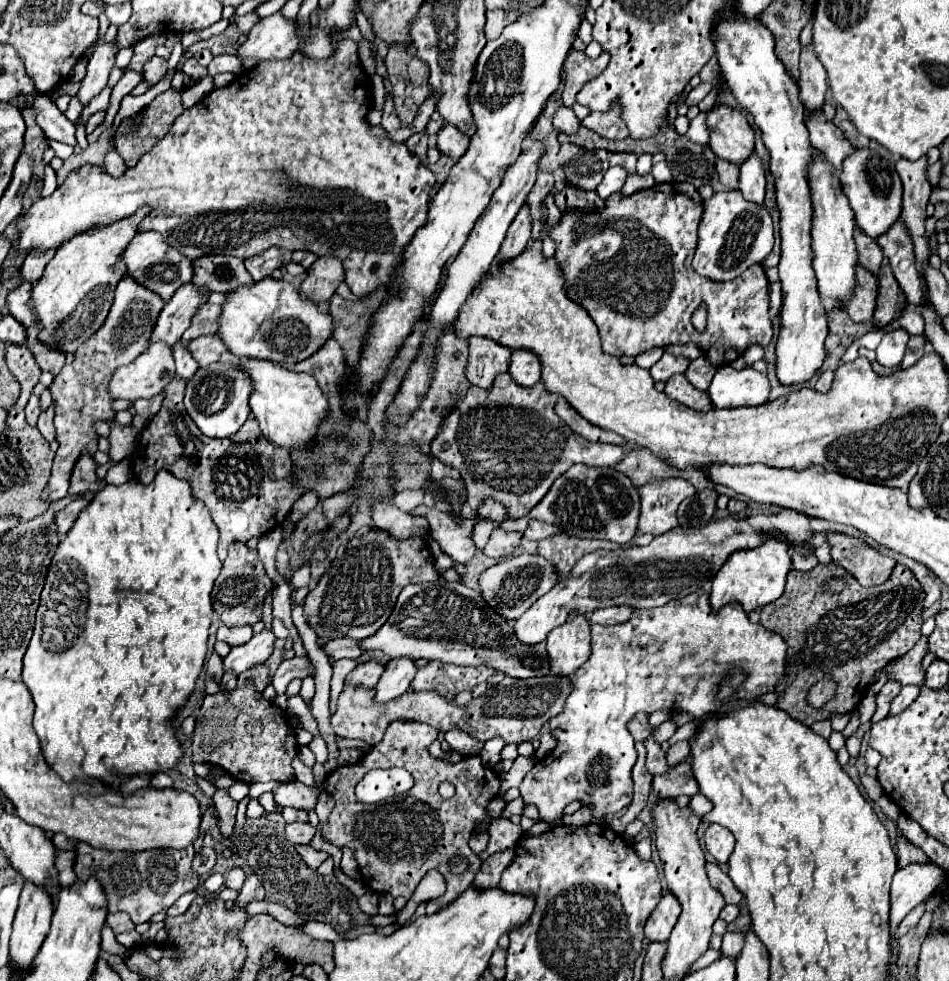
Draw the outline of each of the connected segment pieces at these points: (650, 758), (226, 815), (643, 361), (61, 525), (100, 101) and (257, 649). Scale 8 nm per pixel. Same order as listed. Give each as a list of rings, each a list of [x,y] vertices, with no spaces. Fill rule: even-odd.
[[[649,736],[645,740],[645,748],[647,748],[647,770],[649,774],[659,774],[659,772],[665,772],[669,766],[667,766],[667,760],[665,760],[665,752],[659,748],[659,744]]]
[[[215,790],[213,804],[215,804],[219,818],[221,818],[221,832],[223,832],[223,836],[229,836],[229,832],[233,830],[233,824],[235,824],[237,802],[229,796],[227,790]]]
[[[653,348],[651,352],[643,352],[643,354],[639,354],[637,358],[635,358],[635,362],[637,362],[637,366],[641,366],[641,368],[651,368],[661,356],[663,356],[663,348]]]
[[[83,496],[79,500],[73,500],[63,512],[59,512],[57,516],[57,528],[59,528],[59,534],[67,534],[71,530],[71,526],[75,524],[79,512],[83,512],[91,502],[91,496]]]
[[[107,92],[95,96],[95,98],[85,106],[85,110],[83,110],[83,114],[81,114],[83,122],[85,122],[91,114],[95,114],[95,112],[99,112],[99,110],[107,110],[107,106],[109,106],[109,94],[107,94]]]
[[[271,628],[261,630],[259,634],[255,634],[247,644],[241,646],[233,646],[231,652],[227,654],[227,658],[223,660],[225,670],[233,670],[237,674],[249,670],[255,664],[265,662],[271,652],[273,652],[273,644],[275,644],[275,634]]]

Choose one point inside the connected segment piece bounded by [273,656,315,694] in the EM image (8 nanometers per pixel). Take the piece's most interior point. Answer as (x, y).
(298, 667)

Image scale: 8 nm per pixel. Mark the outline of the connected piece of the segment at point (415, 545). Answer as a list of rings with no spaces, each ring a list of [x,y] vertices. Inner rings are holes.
[[[371,530],[365,536],[355,536],[345,550],[337,554],[331,566],[321,576],[315,590],[305,598],[307,624],[319,638],[355,638],[365,640],[373,636],[391,616],[399,592],[407,584],[435,582],[437,570],[427,542],[421,536],[395,540],[389,534]]]

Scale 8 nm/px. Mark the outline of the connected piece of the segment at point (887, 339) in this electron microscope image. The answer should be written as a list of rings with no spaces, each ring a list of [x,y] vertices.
[[[903,328],[893,330],[893,332],[885,332],[881,344],[875,350],[877,352],[877,362],[881,366],[887,366],[887,368],[899,366],[899,362],[903,360],[907,342],[909,342],[909,334]]]

